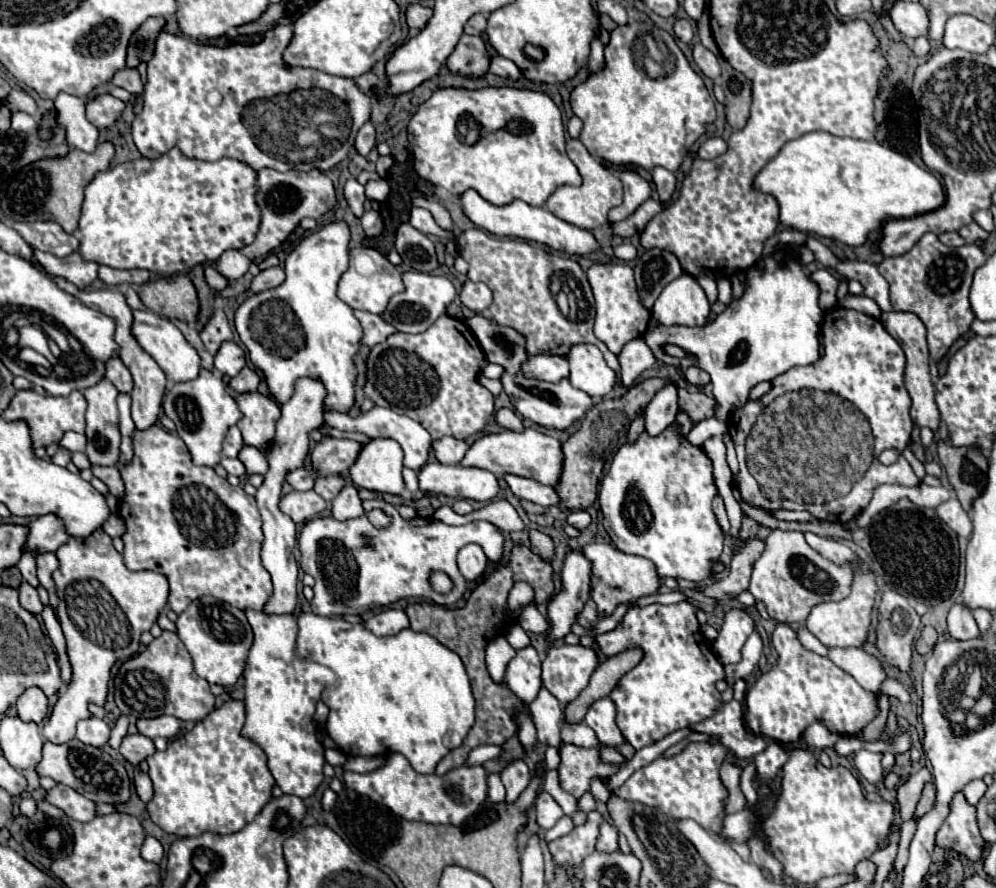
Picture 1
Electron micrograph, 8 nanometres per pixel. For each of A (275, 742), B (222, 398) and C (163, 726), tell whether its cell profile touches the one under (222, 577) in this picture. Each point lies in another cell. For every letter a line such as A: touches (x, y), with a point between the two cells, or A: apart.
A: touches (254, 609)
B: touches (189, 452)
C: apart

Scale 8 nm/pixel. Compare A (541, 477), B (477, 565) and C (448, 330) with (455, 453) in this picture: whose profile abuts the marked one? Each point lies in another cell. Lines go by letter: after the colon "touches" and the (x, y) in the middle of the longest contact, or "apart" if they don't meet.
A: touches (464, 454)
B: apart
C: touches (450, 436)

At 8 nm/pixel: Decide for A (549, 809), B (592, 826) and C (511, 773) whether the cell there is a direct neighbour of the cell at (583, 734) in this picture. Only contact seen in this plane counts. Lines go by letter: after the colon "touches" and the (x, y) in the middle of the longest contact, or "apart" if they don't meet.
A: apart
B: apart
C: apart

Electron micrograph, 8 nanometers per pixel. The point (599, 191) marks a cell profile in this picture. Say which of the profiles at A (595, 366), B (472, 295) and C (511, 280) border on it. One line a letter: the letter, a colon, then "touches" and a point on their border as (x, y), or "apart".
A: apart
B: apart
C: apart

